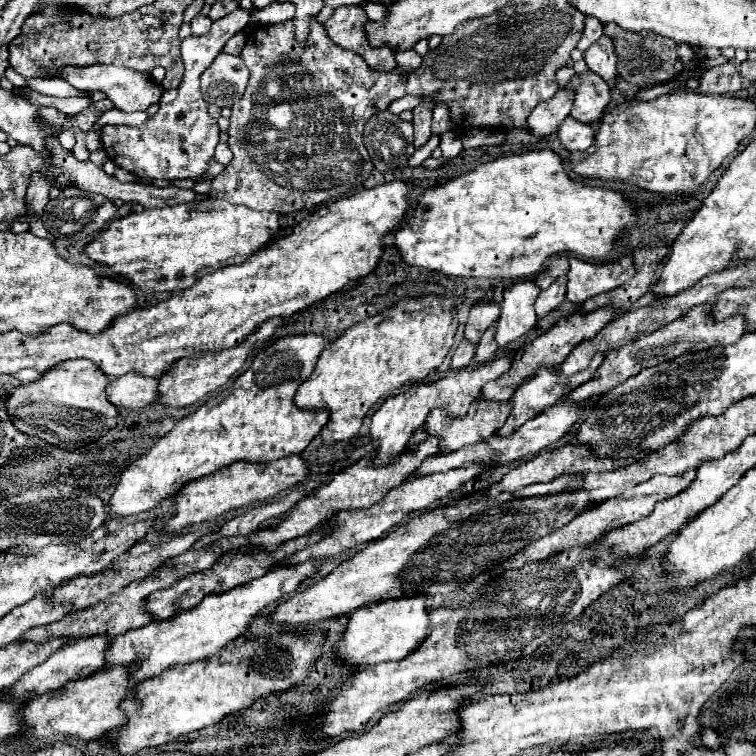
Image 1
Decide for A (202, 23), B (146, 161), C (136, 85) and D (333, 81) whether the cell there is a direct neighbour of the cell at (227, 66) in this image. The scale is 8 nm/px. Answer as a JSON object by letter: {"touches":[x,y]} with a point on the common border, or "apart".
{"A":"apart","B":{"touches":[200,78]},"C":"apart","D":{"touches":[247,80]}}

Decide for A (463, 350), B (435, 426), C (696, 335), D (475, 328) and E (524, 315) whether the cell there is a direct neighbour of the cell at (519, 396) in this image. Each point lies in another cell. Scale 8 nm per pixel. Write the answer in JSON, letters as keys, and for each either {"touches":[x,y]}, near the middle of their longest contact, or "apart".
{"A":"apart","B":{"touches":[507,416]},"C":{"touches":[592,375]},"D":"apart","E":"apart"}

